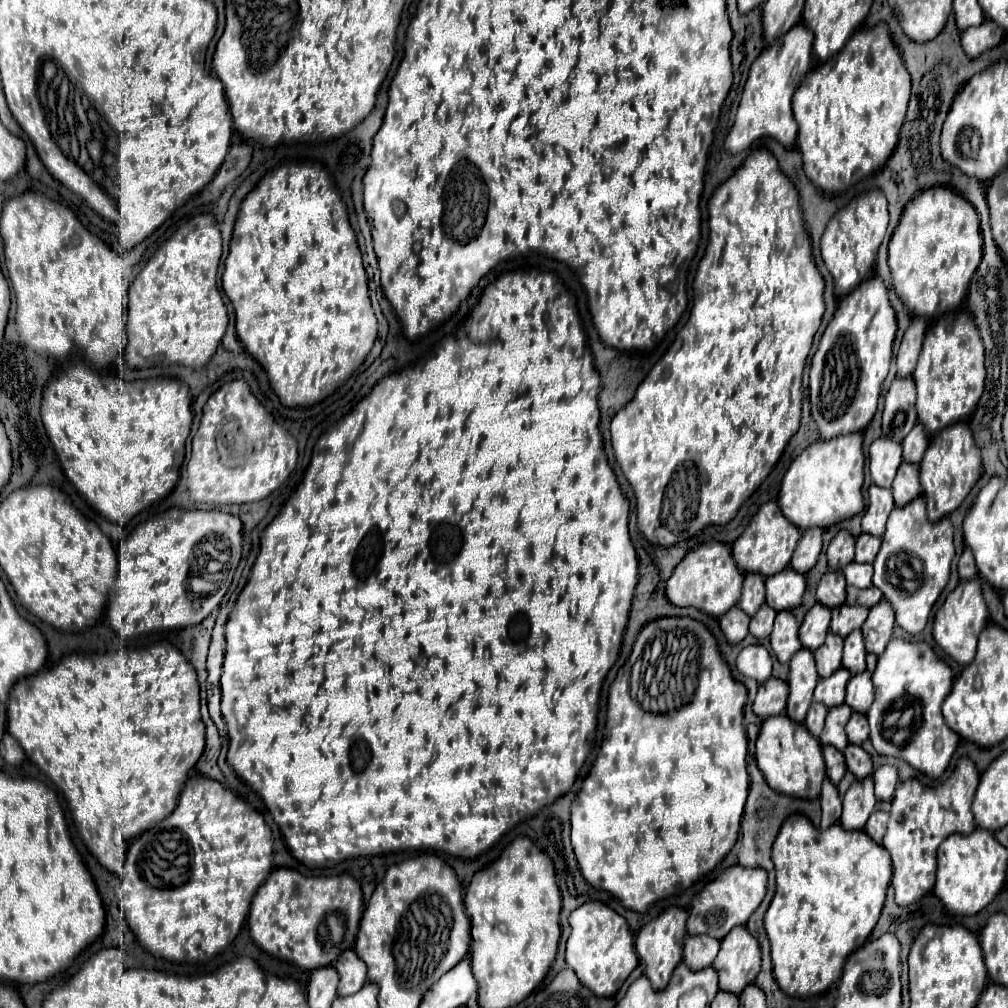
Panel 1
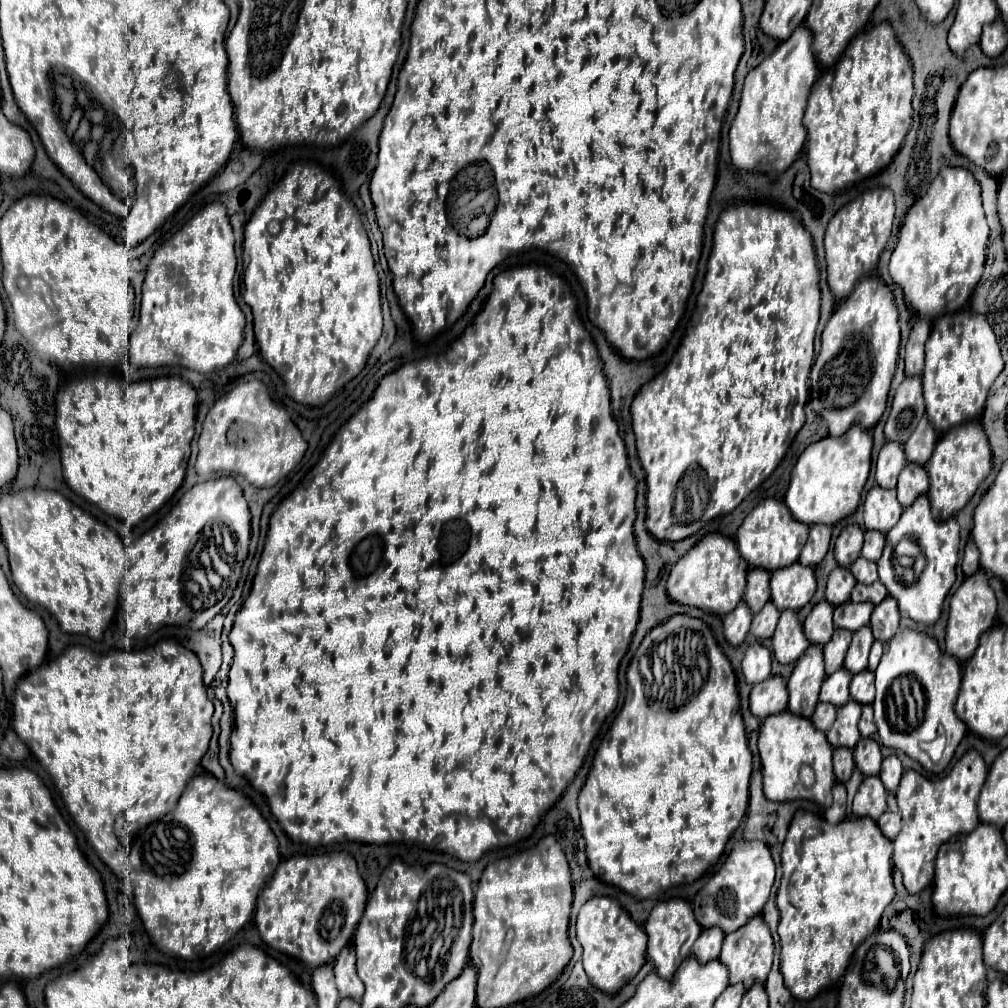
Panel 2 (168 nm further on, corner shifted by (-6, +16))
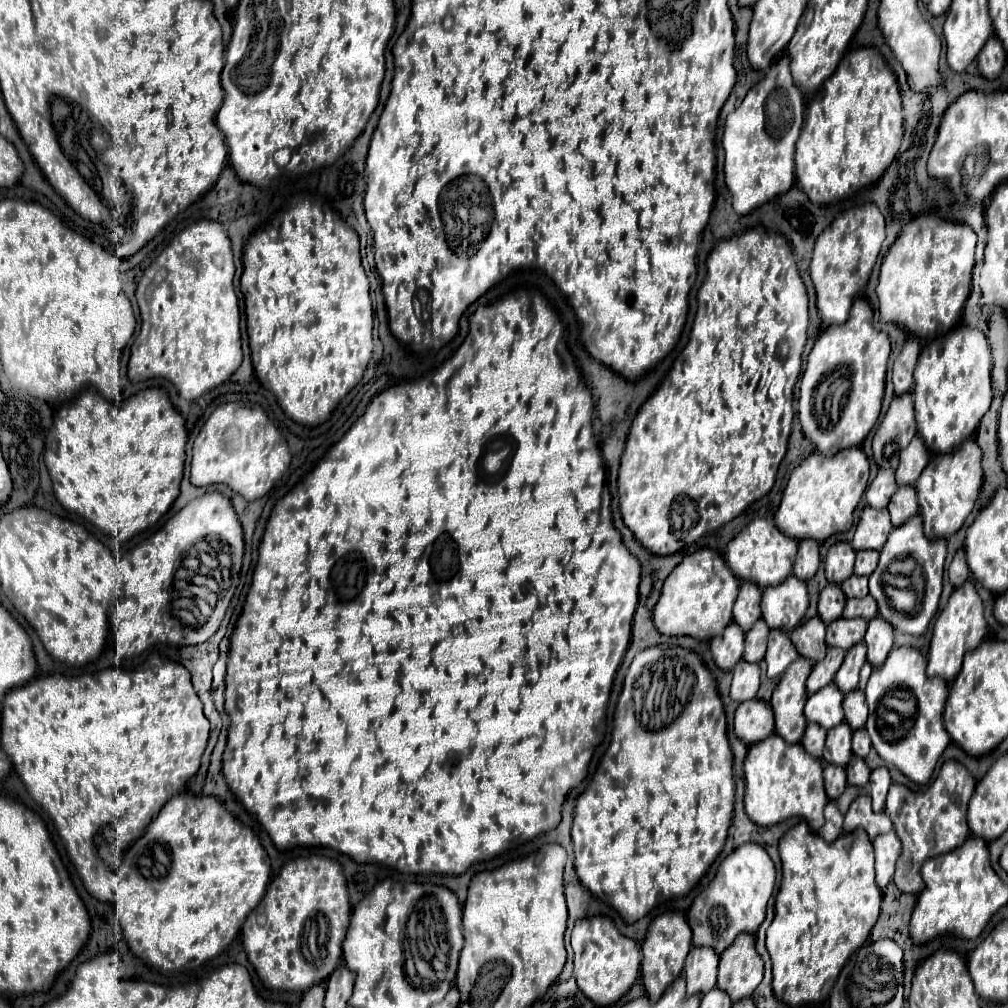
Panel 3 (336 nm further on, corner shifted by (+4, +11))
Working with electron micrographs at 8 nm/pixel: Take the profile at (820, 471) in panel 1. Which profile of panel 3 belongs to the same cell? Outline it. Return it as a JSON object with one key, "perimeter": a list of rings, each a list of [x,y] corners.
{"perimeter":[[[859,447],[843,449],[833,457],[813,453],[791,473],[781,507],[775,515],[775,525],[781,533],[797,541],[815,539],[821,543],[833,533],[845,533],[853,525],[853,511],[857,509],[867,483],[869,461]]]}

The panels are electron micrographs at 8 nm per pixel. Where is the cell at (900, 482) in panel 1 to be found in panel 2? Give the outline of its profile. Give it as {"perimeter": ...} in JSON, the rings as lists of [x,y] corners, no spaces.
{"perimeter":[[[907,462],[897,482],[897,500],[901,502],[901,506],[913,504],[913,500],[919,494],[925,494],[927,488],[929,488],[929,480],[927,480],[925,468],[921,464]]]}

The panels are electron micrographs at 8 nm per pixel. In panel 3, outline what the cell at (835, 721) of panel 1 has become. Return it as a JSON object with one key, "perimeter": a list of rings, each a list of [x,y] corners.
{"perimeter":[[[845,723],[837,725],[837,729],[831,729],[825,741],[825,761],[845,767],[853,757],[851,737],[853,737],[853,731]]]}

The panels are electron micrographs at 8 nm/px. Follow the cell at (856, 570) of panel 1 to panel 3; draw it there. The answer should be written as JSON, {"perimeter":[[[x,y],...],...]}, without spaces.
{"perimeter":[[[851,575],[843,585],[841,585],[843,593],[847,597],[867,597],[869,595],[869,589],[867,589],[867,577],[857,577],[857,575]]]}

